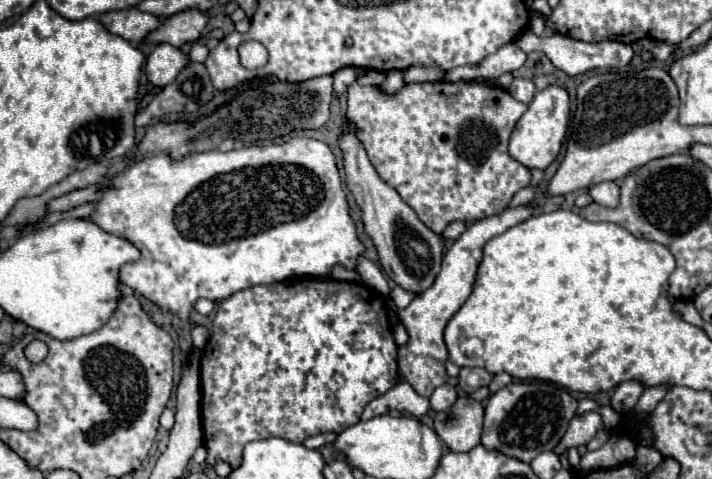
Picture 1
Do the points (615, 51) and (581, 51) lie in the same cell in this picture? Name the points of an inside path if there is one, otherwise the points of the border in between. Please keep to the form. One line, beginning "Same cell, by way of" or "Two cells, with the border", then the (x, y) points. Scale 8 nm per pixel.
Same cell, by way of (597, 49)

